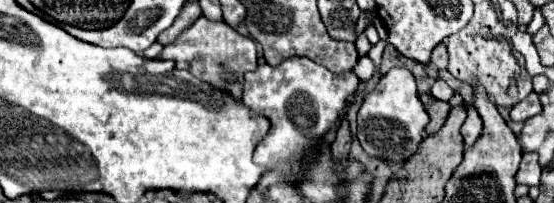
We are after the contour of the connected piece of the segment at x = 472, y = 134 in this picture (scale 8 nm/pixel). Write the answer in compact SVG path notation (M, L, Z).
M469 105L467 107L467 119L465 119L463 127L461 127L461 135L465 139L465 145L467 147L475 145L477 139L481 137L481 133L483 133L483 121L481 121L477 109L473 105Z

